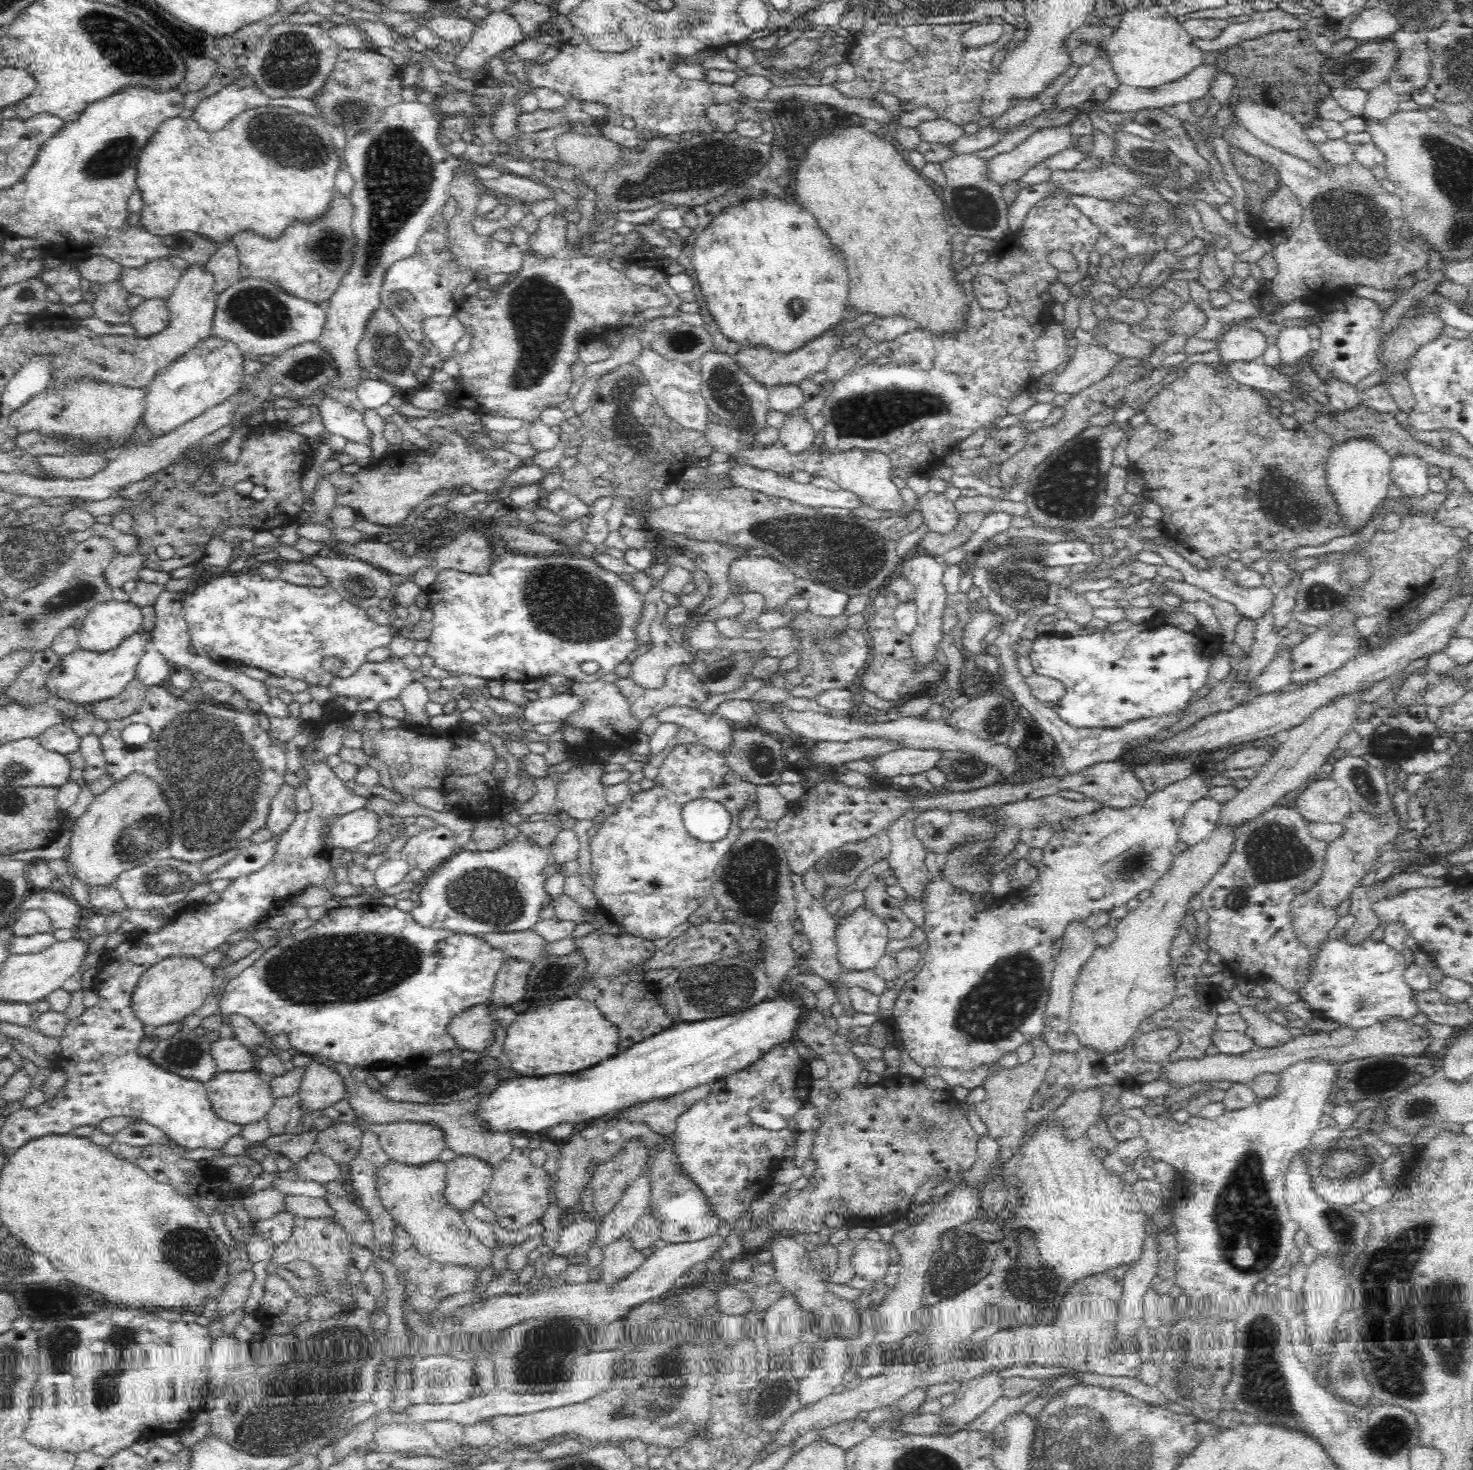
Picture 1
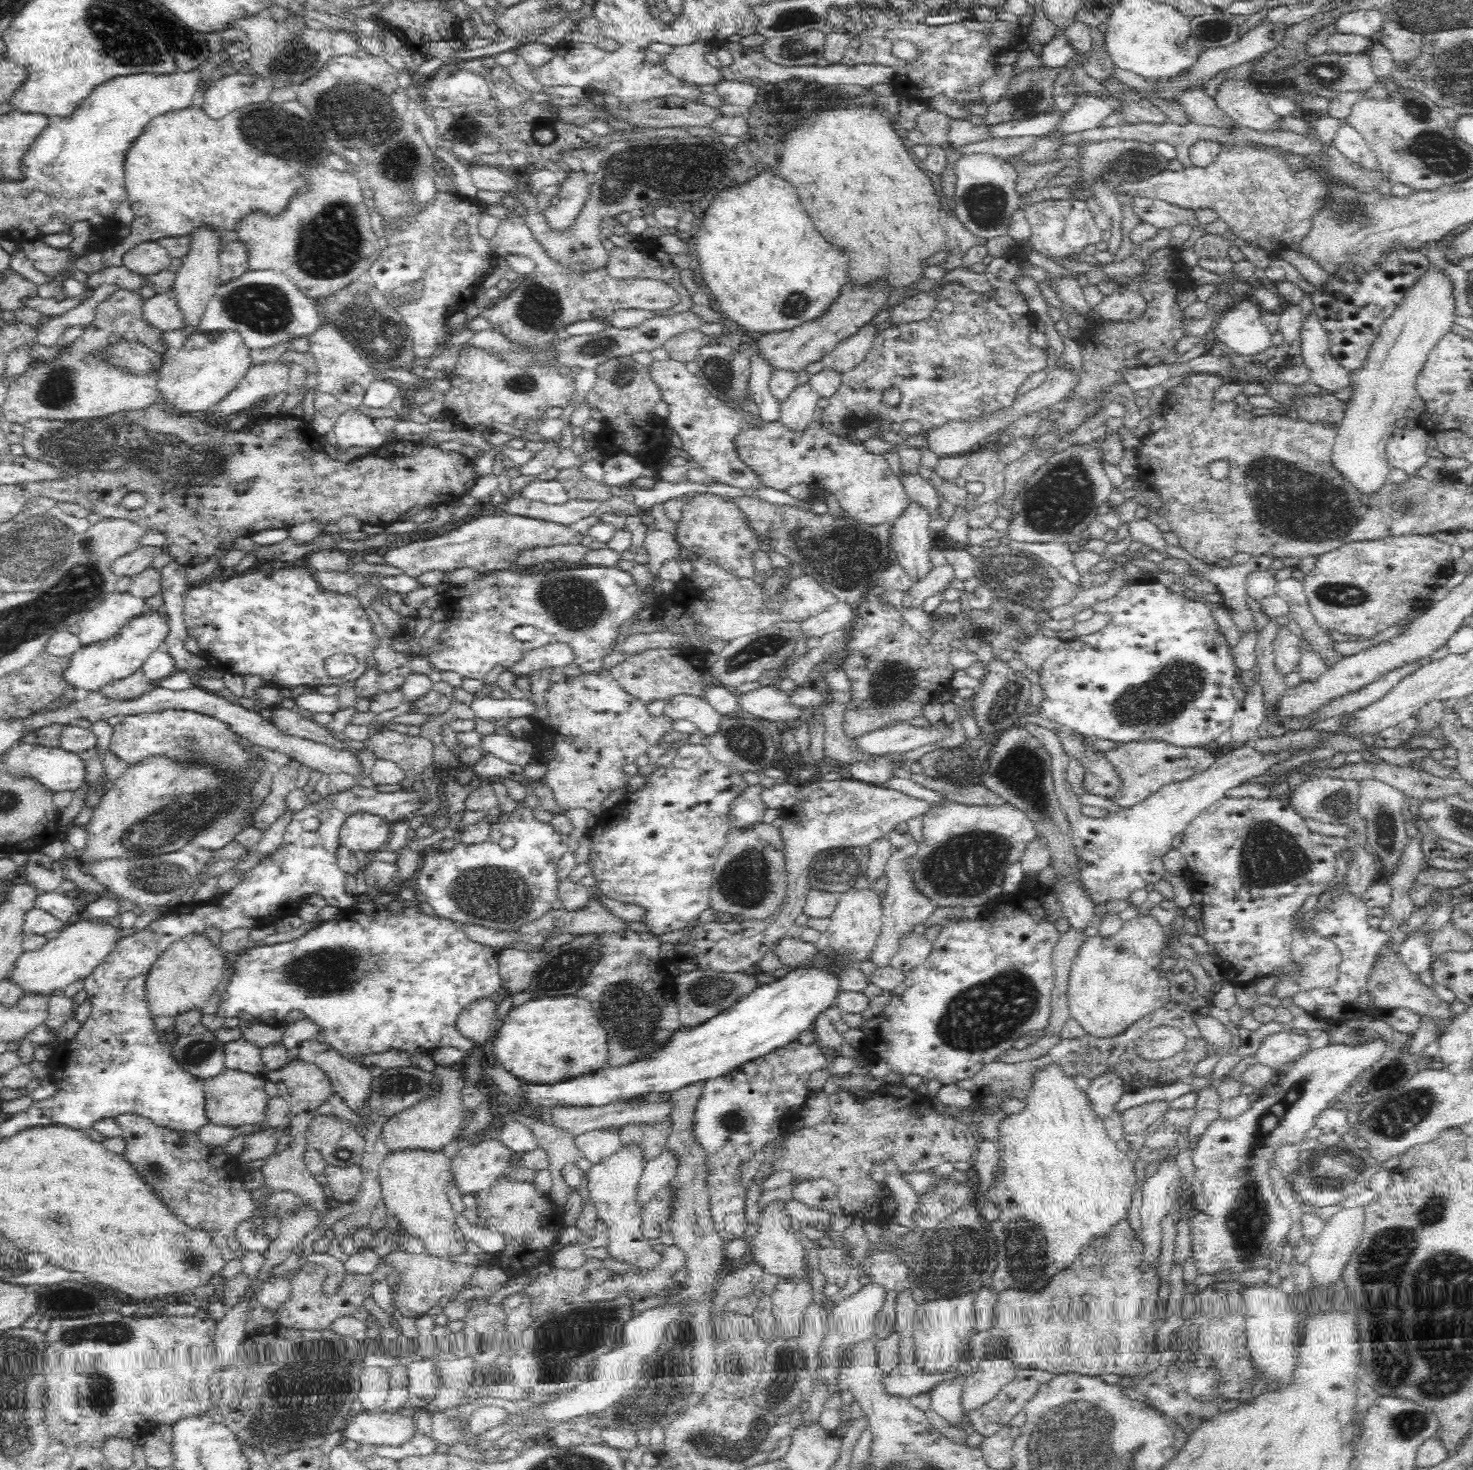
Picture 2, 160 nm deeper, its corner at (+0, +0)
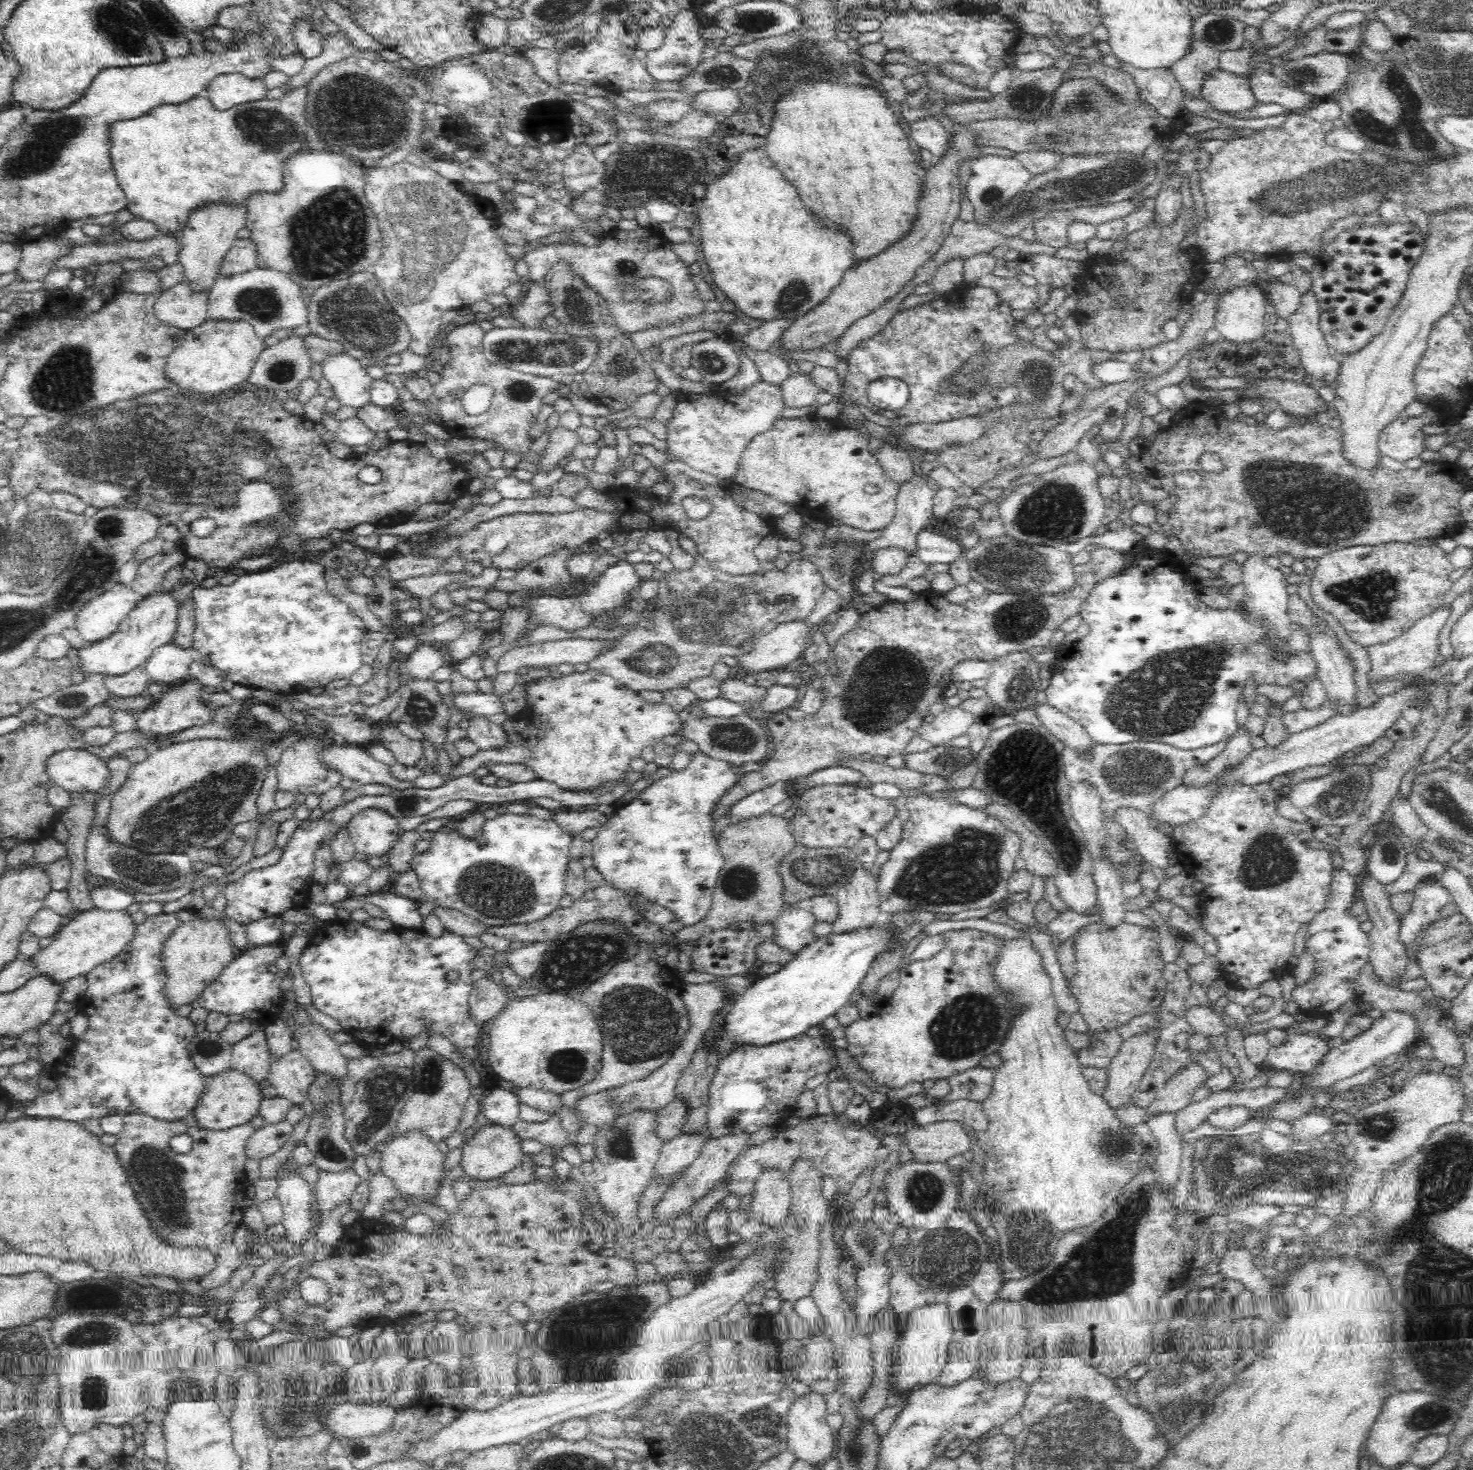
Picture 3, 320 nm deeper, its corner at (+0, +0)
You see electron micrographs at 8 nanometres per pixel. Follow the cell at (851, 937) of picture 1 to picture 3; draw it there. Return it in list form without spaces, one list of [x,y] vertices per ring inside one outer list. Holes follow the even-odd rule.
[[[856,864],[854,875],[834,894],[839,911],[832,925],[832,935],[846,935],[858,930],[874,929],[882,912],[877,880]]]

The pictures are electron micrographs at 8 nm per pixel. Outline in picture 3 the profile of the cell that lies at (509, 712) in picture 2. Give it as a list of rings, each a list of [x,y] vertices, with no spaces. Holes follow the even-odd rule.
[[[481,691],[466,692],[456,694],[450,702],[456,704],[460,710],[477,716],[486,718],[502,714],[504,712],[504,702],[495,693],[488,694]]]

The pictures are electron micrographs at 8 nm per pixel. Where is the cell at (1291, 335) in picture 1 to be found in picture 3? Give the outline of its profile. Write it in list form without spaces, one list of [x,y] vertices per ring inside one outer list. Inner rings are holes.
[[[1278,280],[1264,281],[1264,290],[1268,302],[1275,307],[1277,316],[1290,323],[1300,307],[1303,294],[1294,284],[1284,284]]]

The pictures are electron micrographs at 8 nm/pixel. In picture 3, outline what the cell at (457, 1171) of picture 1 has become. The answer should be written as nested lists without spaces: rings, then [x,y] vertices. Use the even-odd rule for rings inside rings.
[[[486,1124],[463,1145],[463,1153],[460,1160],[463,1176],[472,1180],[499,1179],[506,1172],[510,1172],[522,1158],[523,1152],[520,1139],[509,1127],[498,1124]]]

